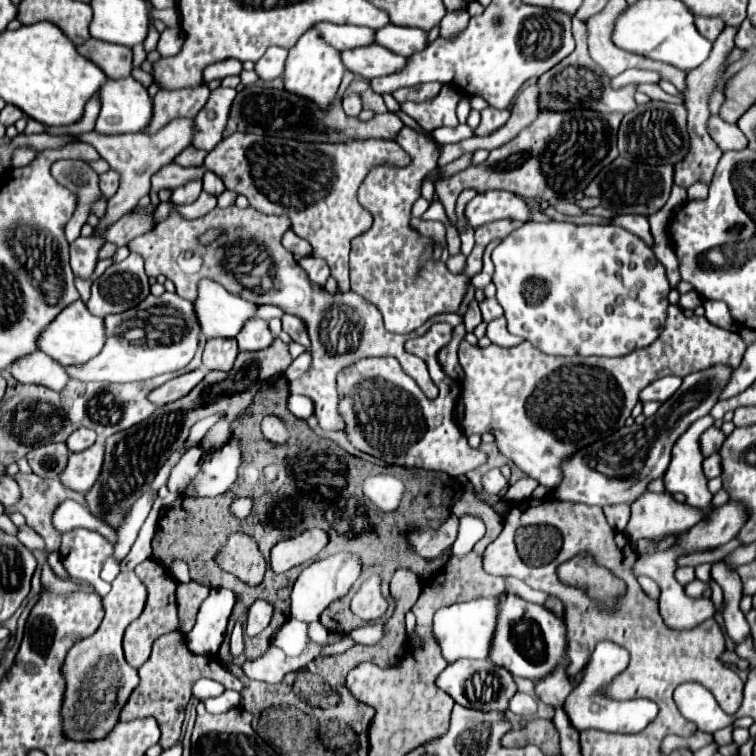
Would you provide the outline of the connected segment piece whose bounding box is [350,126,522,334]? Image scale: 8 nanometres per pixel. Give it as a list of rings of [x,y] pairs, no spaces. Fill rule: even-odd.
[[[404,126],[398,132],[396,140],[410,154],[412,162],[406,168],[394,168],[394,166],[372,168],[366,180],[362,182],[358,190],[358,200],[366,210],[372,212],[374,224],[370,230],[366,230],[364,234],[352,240],[350,284],[352,284],[352,292],[360,294],[362,298],[378,306],[378,310],[384,316],[384,324],[390,332],[408,334],[436,314],[458,312],[470,278],[482,270],[482,254],[484,254],[486,244],[494,238],[508,236],[512,230],[520,228],[522,222],[496,220],[496,222],[478,226],[476,244],[474,244],[472,254],[466,258],[464,270],[460,274],[450,272],[446,264],[442,262],[442,258],[434,260],[436,242],[430,236],[418,234],[410,226],[412,206],[420,198],[422,180],[438,164],[438,156],[440,156],[438,148],[426,136],[414,132],[408,126]],[[428,246],[432,248],[432,254],[428,260],[422,262],[422,254]]]

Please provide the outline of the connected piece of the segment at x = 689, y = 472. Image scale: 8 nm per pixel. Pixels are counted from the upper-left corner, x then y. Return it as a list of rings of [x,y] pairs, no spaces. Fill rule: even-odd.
[[[704,416],[700,420],[696,420],[680,438],[678,442],[674,444],[672,448],[672,462],[664,474],[664,486],[666,490],[676,490],[676,492],[682,492],[686,496],[686,504],[692,506],[692,508],[698,508],[702,512],[702,520],[708,520],[710,514],[712,514],[712,494],[708,490],[708,478],[704,476],[704,470],[702,470],[702,452],[700,452],[700,444],[698,444],[698,438],[700,434],[710,428],[714,424],[712,416]]]

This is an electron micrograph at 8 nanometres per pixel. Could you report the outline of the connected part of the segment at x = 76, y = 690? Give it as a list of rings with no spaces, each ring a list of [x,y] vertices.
[[[134,570],[120,572],[112,590],[102,598],[104,620],[100,628],[80,640],[72,654],[66,656],[64,676],[66,676],[66,700],[64,700],[64,732],[74,740],[100,740],[118,722],[120,710],[128,700],[130,692],[138,686],[138,672],[126,664],[122,652],[122,638],[126,626],[136,620],[146,604],[146,586],[134,574]]]

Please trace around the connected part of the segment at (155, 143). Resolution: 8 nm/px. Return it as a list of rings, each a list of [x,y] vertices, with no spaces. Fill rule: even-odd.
[[[176,118],[174,122],[170,122],[164,128],[160,128],[156,134],[138,132],[138,134],[102,136],[102,134],[96,134],[96,132],[86,132],[86,134],[75,135],[78,141],[92,144],[98,150],[98,154],[110,164],[110,168],[120,172],[120,188],[108,200],[108,212],[100,220],[98,228],[106,228],[108,224],[116,222],[120,216],[124,216],[126,212],[136,208],[138,200],[150,192],[150,176],[156,170],[160,170],[164,164],[170,164],[178,156],[178,152],[182,152],[184,148],[192,146],[194,132],[196,132],[194,118]]]

